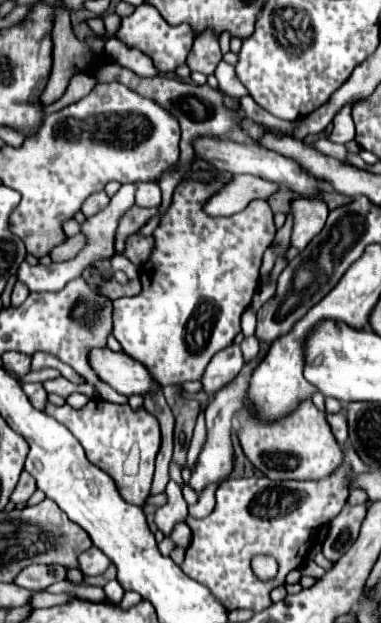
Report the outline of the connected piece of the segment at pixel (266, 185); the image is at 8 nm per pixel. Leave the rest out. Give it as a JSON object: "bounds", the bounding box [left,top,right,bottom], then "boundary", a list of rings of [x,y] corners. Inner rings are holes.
{"bounds":[205,176,279,216],"boundary":[[[235,176],[225,188],[209,198],[205,212],[211,216],[231,216],[241,212],[255,198],[269,198],[279,190],[279,184],[255,178],[255,176]]]}

